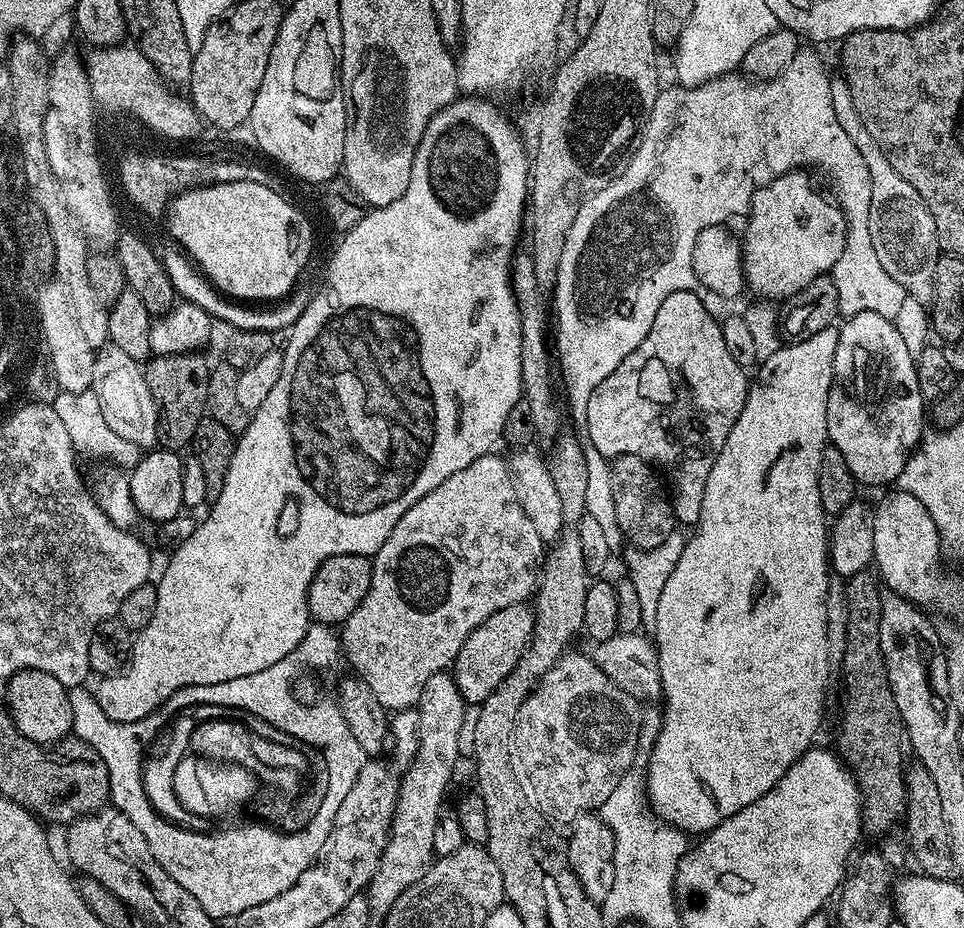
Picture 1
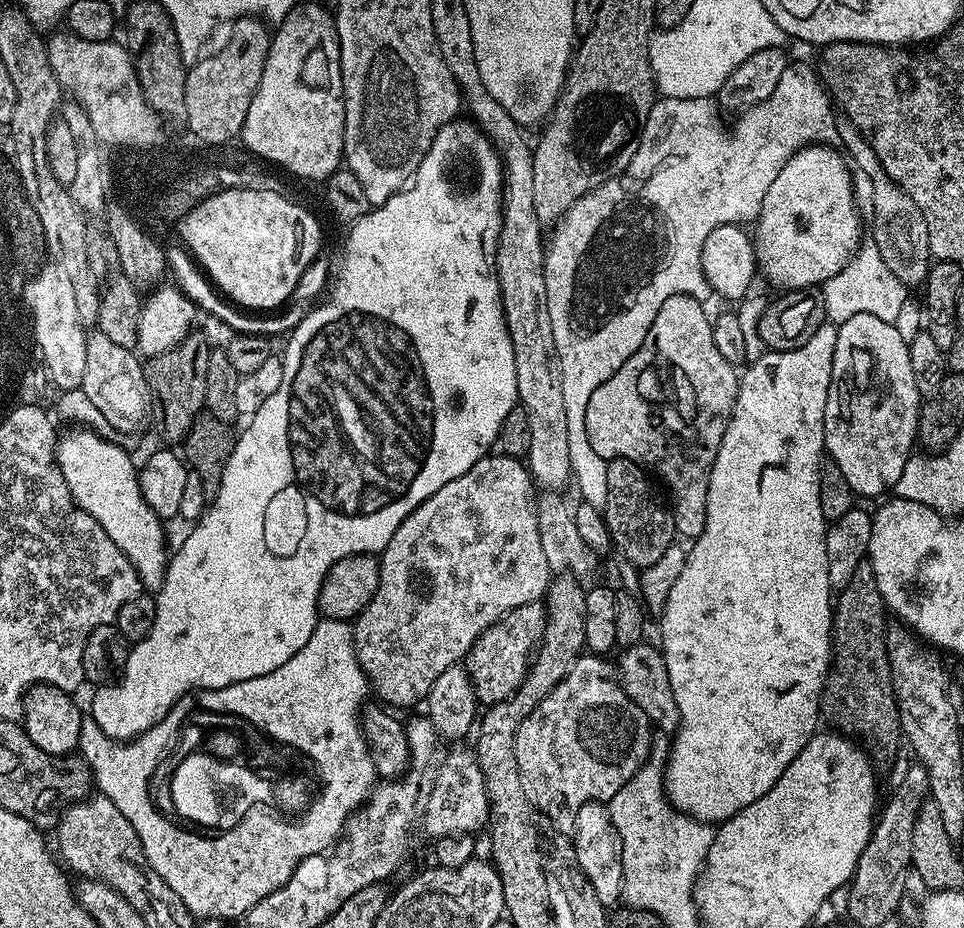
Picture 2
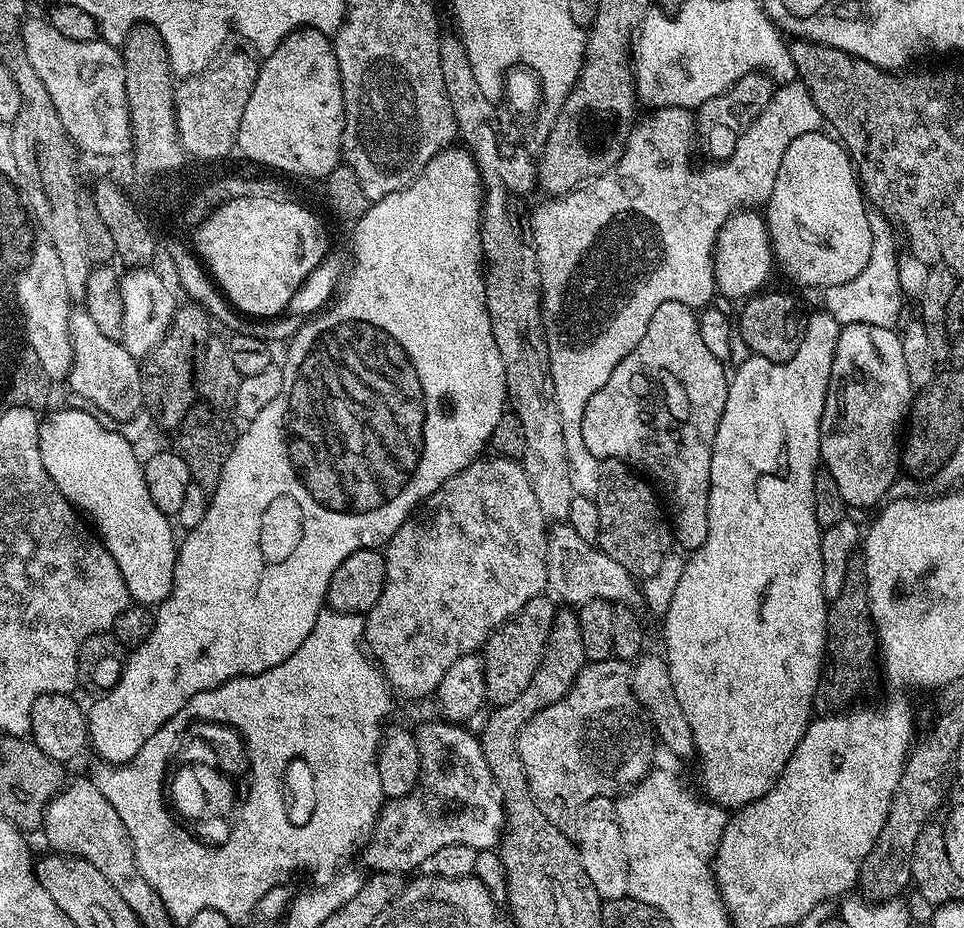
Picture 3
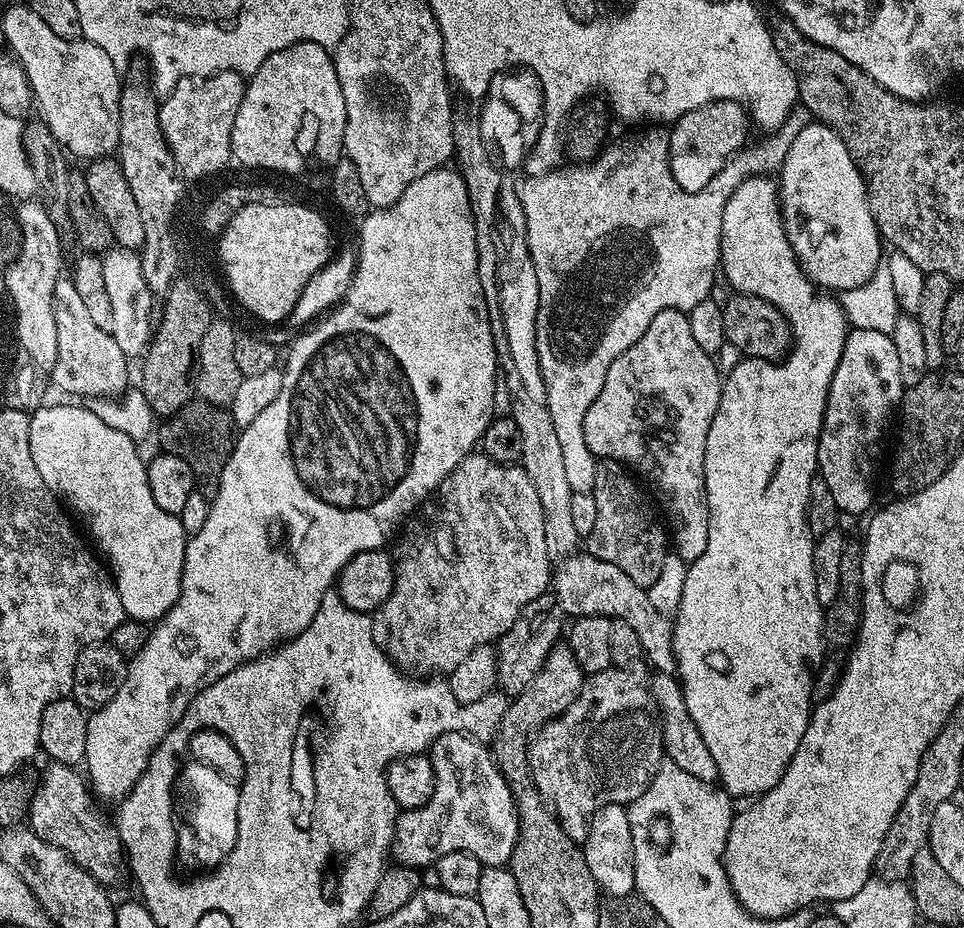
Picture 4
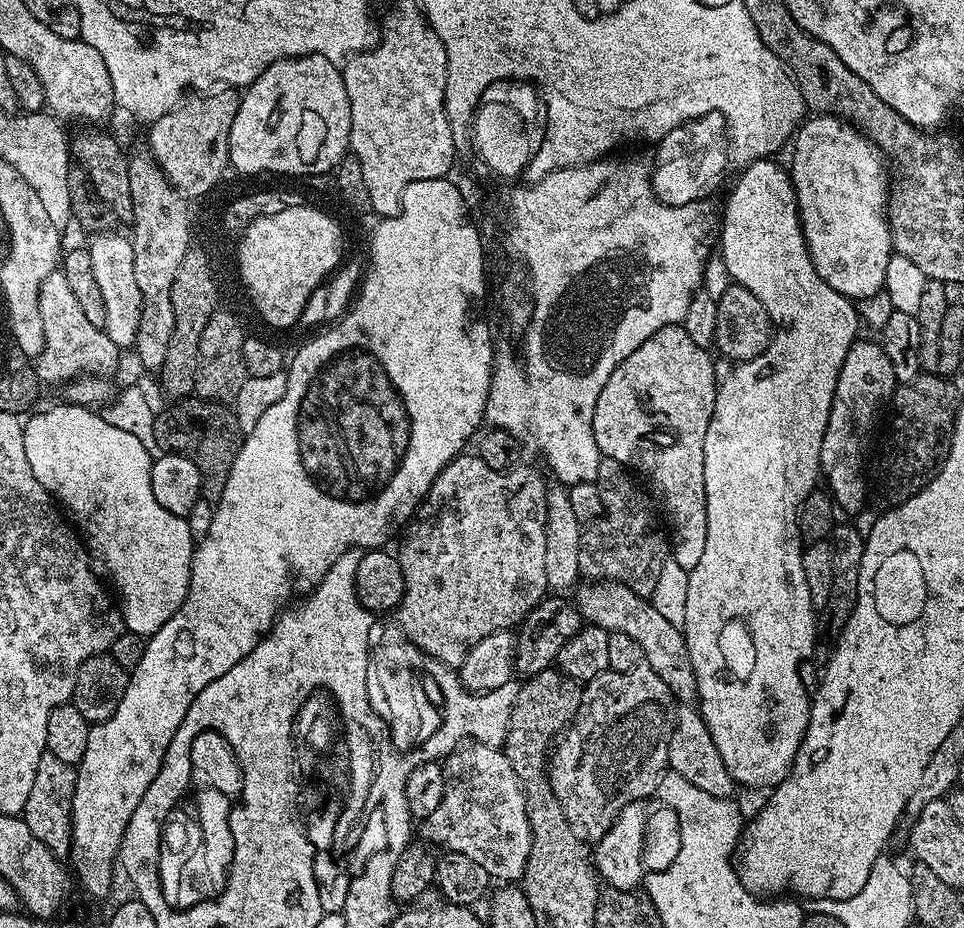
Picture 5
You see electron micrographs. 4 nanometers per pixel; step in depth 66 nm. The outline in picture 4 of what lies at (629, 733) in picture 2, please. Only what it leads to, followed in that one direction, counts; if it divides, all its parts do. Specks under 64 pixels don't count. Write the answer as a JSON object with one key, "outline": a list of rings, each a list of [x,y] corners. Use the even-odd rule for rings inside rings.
{"outline":[[[637,662],[627,668],[613,666],[591,673],[585,679],[578,698],[570,702],[567,710],[543,724],[532,737],[528,745],[528,765],[534,786],[538,786],[538,794],[556,813],[557,820],[564,825],[571,840],[582,842],[588,837],[589,820],[600,809],[611,804],[631,805],[652,785],[666,759],[660,726],[658,709],[652,701],[649,669]]]}

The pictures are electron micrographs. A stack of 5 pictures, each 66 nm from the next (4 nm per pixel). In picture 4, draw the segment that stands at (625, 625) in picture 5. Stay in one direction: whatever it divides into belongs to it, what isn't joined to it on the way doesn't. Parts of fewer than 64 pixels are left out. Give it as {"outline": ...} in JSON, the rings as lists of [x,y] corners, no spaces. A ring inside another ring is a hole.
{"outline":[[[578,552],[561,561],[552,579],[552,594],[566,616],[607,616],[629,623],[642,643],[647,663],[656,671],[673,675],[676,655],[673,652],[671,617],[655,610],[644,589],[614,563],[602,562],[587,552]]]}

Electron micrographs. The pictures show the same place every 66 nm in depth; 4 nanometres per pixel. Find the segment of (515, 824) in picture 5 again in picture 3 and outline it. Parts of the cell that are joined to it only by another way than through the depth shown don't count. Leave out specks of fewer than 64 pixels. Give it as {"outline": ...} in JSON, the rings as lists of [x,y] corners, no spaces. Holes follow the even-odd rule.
{"outline":[[[437,718],[437,720],[430,720],[426,724],[422,725],[420,729],[415,729],[414,735],[417,740],[423,742],[420,745],[420,757],[422,758],[422,766],[420,767],[420,782],[416,789],[416,791],[412,792],[408,796],[403,796],[402,798],[398,798],[397,800],[388,800],[387,803],[385,803],[384,807],[380,810],[380,816],[376,819],[376,828],[372,831],[372,837],[368,839],[368,843],[364,845],[362,849],[362,861],[364,860],[363,867],[368,870],[371,870],[372,872],[398,872],[401,874],[409,874],[408,872],[415,873],[417,870],[415,868],[420,868],[429,863],[431,861],[431,858],[434,854],[438,854],[438,850],[442,850],[442,846],[454,846],[455,844],[461,844],[462,846],[470,846],[471,848],[475,848],[477,850],[483,850],[483,848],[492,848],[495,849],[497,845],[499,845],[501,835],[504,831],[504,799],[502,798],[502,794],[498,790],[498,786],[494,782],[494,774],[490,774],[490,766],[486,766],[486,754],[482,754],[482,746],[480,745],[480,737],[477,735],[475,731],[473,732],[467,732],[466,729],[464,729],[464,726],[461,726],[459,723],[456,722],[449,722],[443,718]]]}

